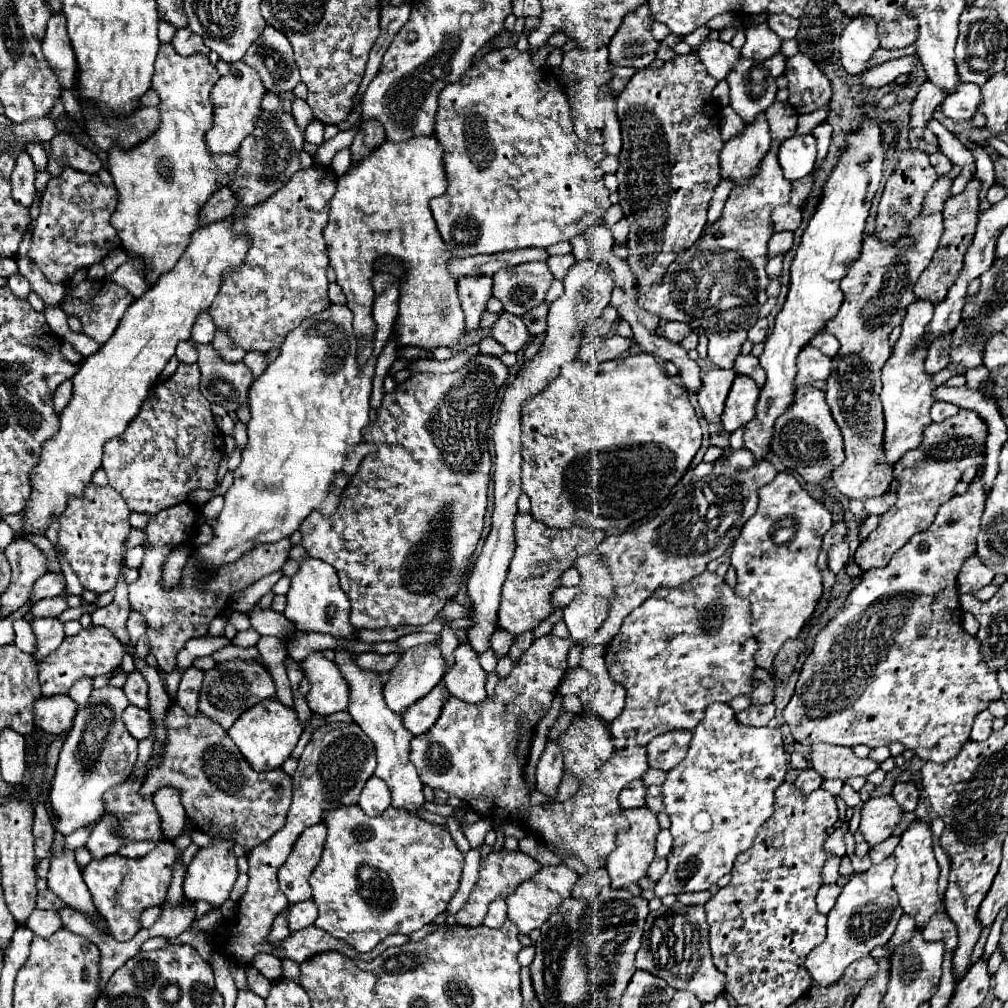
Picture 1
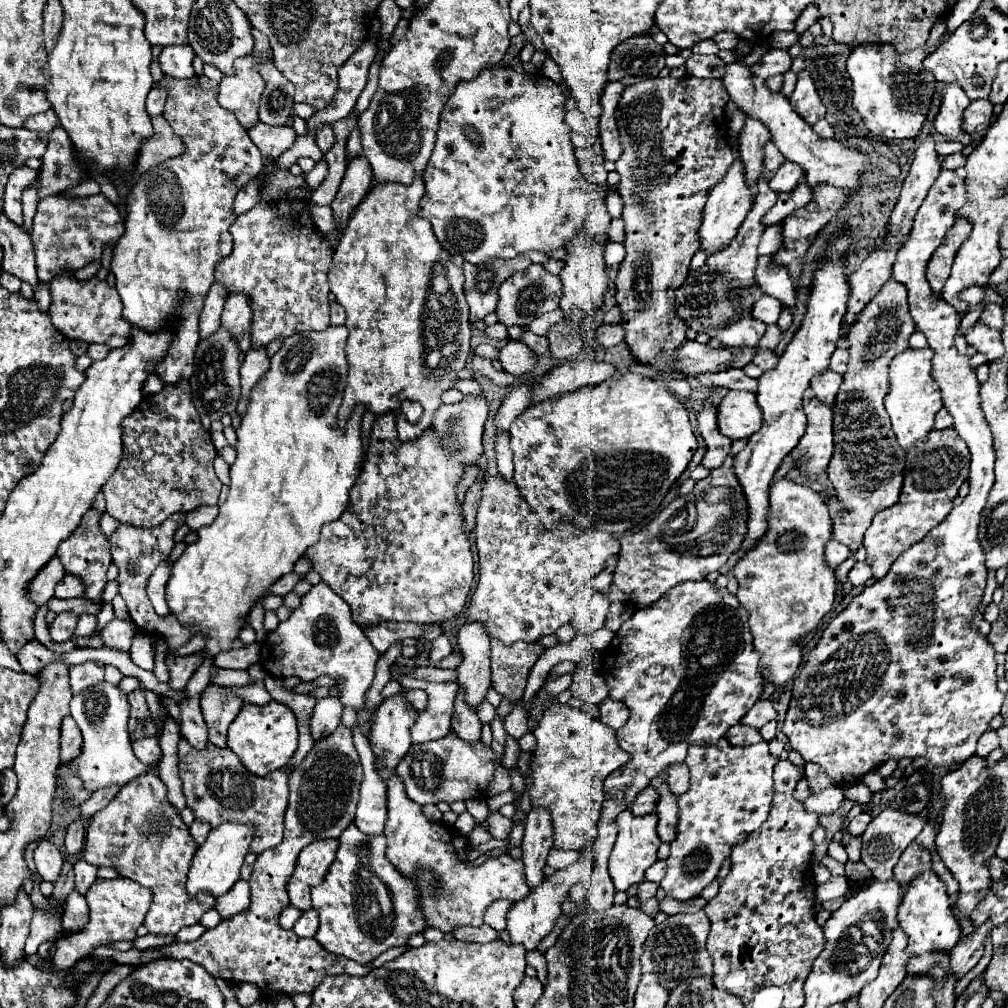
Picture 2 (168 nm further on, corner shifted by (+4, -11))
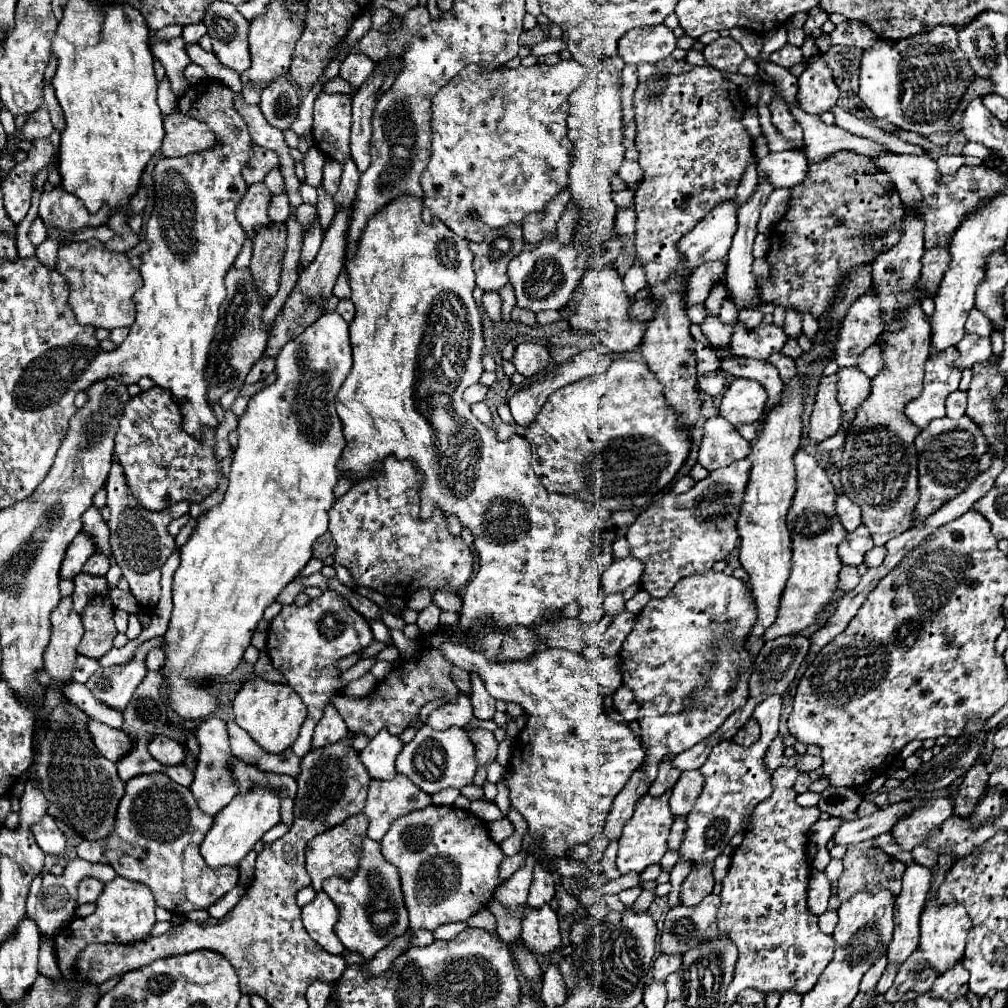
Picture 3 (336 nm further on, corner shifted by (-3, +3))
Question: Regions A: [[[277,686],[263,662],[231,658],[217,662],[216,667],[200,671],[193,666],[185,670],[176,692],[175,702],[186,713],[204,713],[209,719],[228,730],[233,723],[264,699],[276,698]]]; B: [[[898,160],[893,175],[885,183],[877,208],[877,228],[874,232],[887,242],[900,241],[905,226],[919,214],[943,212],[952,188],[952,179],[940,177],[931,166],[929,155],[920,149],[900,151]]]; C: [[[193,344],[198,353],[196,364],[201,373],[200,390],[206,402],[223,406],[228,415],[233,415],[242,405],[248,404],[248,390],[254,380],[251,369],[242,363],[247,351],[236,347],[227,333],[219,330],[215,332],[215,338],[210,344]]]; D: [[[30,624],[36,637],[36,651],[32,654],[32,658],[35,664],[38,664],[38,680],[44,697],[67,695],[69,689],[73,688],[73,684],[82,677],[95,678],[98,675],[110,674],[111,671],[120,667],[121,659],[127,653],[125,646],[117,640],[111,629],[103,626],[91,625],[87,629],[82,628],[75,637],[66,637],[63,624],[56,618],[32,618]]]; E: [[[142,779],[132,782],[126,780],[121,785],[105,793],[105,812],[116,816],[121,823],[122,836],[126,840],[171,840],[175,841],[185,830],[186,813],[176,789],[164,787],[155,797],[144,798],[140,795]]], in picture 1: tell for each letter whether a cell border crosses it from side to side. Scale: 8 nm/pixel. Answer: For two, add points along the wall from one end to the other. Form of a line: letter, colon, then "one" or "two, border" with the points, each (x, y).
A: two, border (204, 671), (198, 692), (198, 711)
B: two, border (940, 177), (926, 192), (921, 205), (922, 213)
C: two, border (211, 344), (212, 348), (225, 360), (241, 362)
D: two, border (65, 636), (58, 647), (38, 664)
E: two, border (152, 798), (151, 800), (159, 818), (159, 828), (165, 838)

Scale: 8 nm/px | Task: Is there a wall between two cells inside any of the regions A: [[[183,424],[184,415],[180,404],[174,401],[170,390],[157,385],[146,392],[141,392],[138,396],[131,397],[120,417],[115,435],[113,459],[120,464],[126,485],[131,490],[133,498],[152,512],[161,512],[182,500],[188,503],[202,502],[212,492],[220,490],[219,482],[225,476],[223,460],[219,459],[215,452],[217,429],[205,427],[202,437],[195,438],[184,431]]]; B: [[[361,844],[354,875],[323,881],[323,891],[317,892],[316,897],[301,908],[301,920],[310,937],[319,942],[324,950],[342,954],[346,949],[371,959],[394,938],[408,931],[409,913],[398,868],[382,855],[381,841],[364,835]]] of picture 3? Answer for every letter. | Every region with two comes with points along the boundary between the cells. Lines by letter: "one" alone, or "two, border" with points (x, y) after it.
A: one
B: two, border (323, 890), (337, 909), (338, 916), (332, 929), (345, 948)

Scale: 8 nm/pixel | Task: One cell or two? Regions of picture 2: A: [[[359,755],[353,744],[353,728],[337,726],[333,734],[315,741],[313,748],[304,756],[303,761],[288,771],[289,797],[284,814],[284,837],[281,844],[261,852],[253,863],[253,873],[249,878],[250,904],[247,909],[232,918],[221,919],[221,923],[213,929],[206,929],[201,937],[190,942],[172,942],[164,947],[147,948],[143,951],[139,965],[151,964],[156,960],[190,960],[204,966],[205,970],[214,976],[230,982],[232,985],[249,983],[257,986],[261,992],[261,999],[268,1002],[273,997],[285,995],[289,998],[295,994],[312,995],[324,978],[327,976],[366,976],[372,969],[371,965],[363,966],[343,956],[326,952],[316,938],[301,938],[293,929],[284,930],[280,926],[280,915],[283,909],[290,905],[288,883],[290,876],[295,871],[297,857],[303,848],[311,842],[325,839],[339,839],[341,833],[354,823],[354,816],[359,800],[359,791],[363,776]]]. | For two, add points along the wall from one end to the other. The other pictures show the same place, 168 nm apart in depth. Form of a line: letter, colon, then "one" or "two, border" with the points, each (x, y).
A: one

